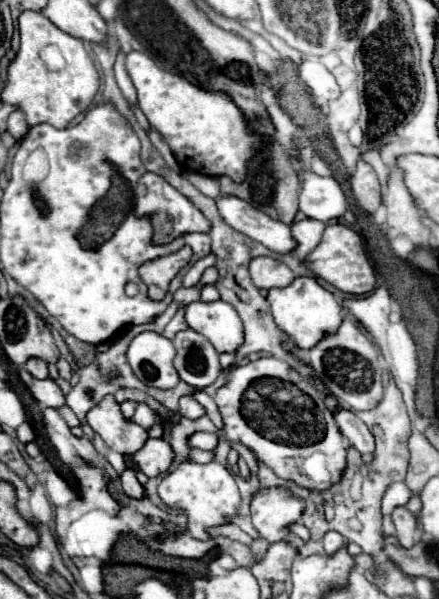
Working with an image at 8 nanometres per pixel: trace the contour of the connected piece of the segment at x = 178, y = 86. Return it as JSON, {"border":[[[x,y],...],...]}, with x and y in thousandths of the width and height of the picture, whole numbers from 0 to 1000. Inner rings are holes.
{"border":[[[296,87],[287,93],[287,117],[314,150],[314,177],[333,190],[342,210],[369,224],[405,274],[469,294],[519,294],[533,304],[556,304],[556,257],[551,217],[560,207],[556,187],[497,150],[456,150],[405,124],[364,117],[328,87]]]}

